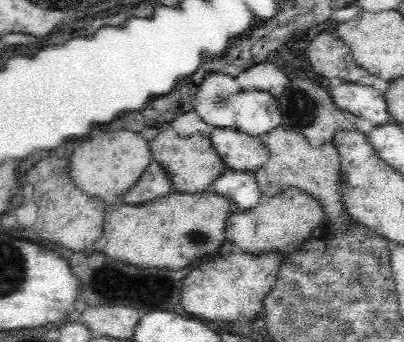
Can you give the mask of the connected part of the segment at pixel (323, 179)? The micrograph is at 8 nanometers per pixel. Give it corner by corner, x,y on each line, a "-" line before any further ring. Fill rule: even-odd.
282,125
258,138
266,144
266,149
270,154
270,159
254,173
263,197
278,195
286,187
296,187
309,192
318,203
321,203
325,217
333,222
333,227
340,227
342,223
350,221
352,217
344,210
342,198
338,195
339,180
343,176
339,167
340,154
333,143
324,143
319,147
314,147
305,135
288,131

